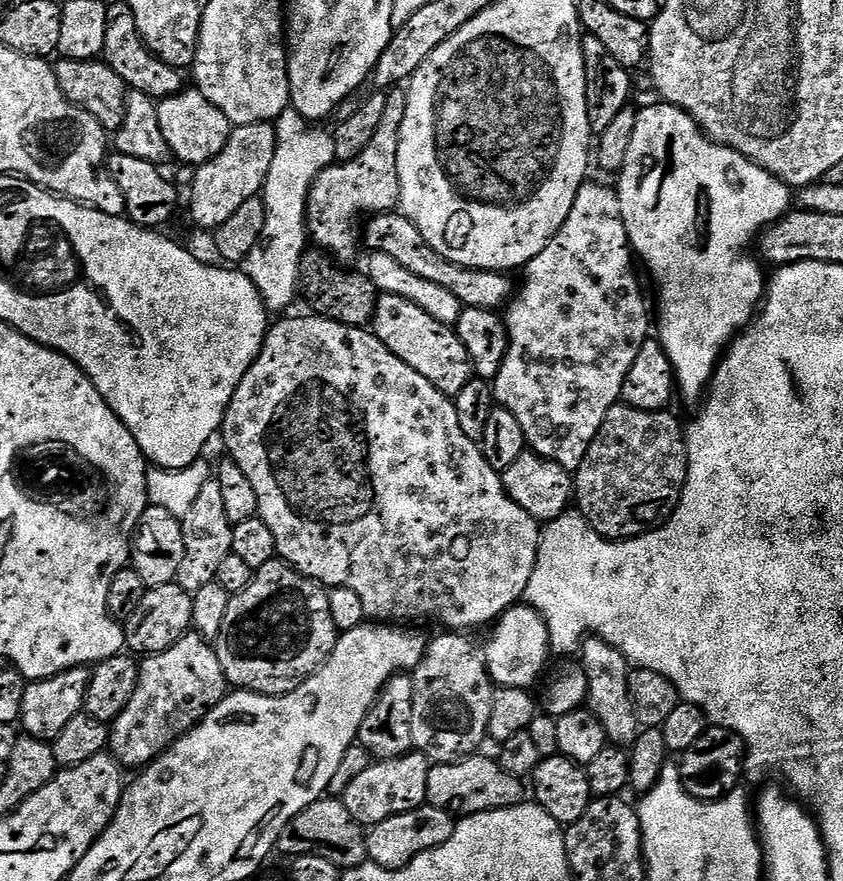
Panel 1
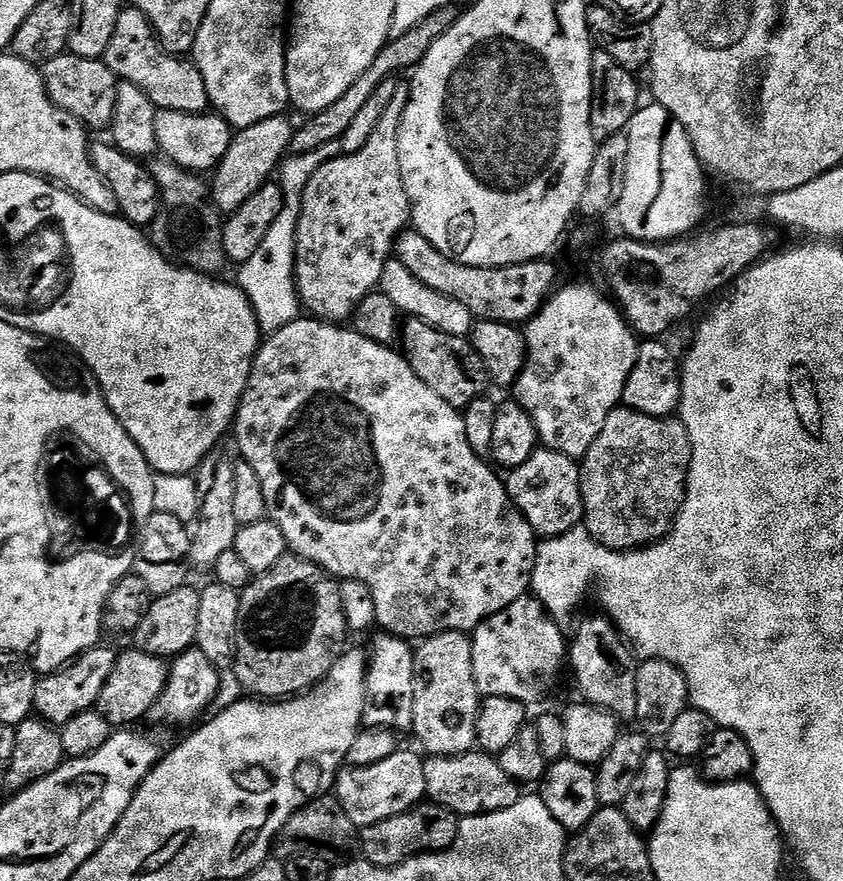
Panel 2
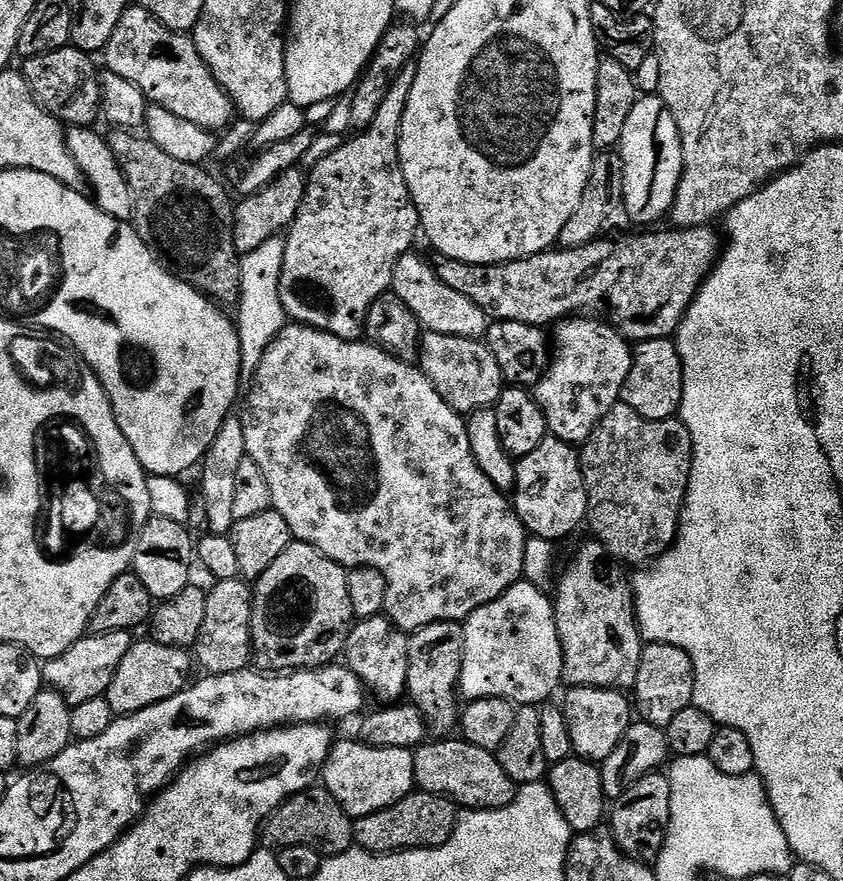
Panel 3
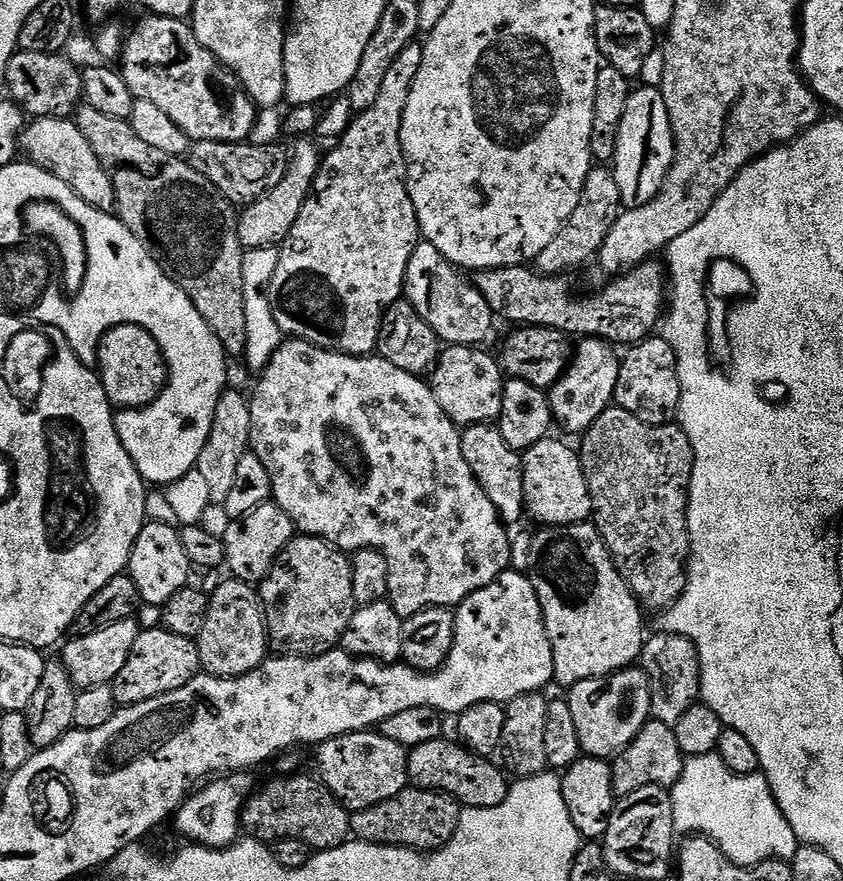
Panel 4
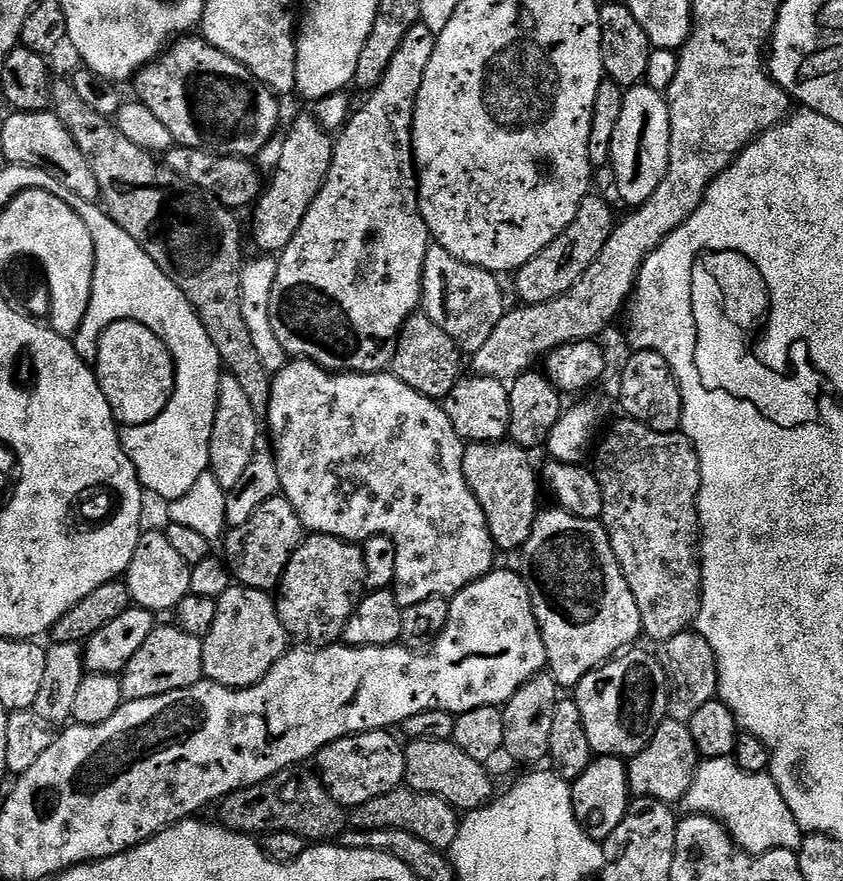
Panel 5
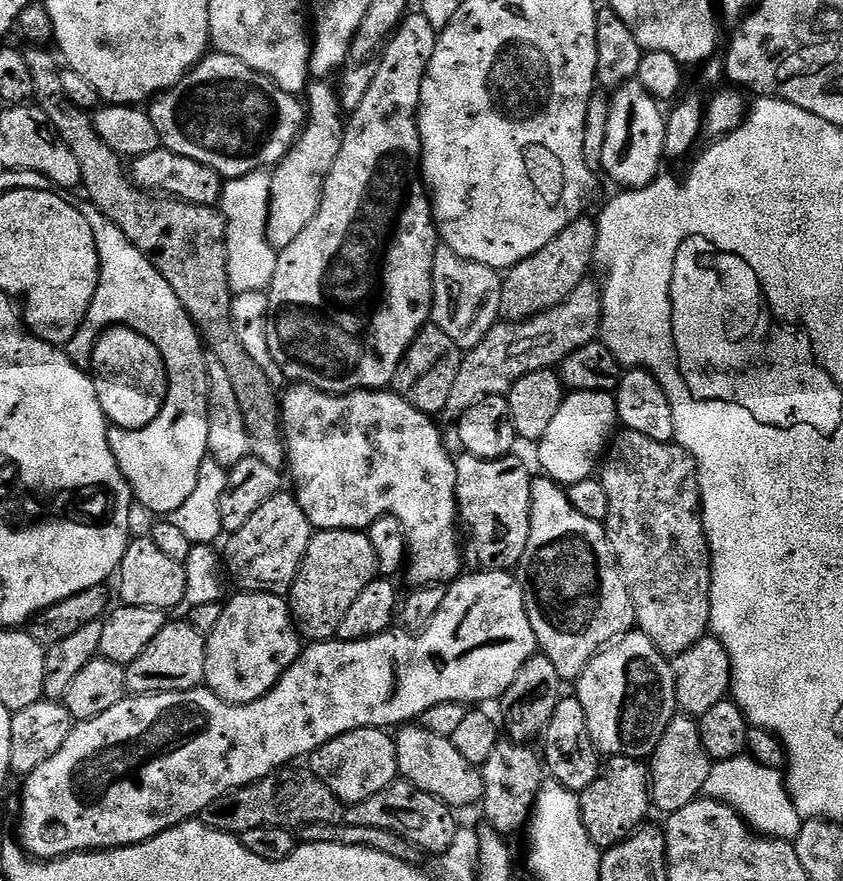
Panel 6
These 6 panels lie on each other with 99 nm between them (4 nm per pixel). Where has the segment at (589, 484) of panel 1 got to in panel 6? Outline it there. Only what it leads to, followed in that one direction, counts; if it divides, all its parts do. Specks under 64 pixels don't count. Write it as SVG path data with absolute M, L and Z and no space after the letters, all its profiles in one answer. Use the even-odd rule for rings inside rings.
M624 430L611 441L598 478L602 486L606 486L606 498L610 498L606 531L616 563L628 584L636 628L645 632L665 657L682 654L709 635L712 613L712 551L708 549L708 536L700 516L696 459L681 444L654 442L654 438L646 438L646 434Z

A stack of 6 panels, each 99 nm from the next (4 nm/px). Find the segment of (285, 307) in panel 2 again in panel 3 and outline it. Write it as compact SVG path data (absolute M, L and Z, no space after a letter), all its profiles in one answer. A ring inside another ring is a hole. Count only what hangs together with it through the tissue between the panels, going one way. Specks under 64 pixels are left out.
M275 236L270 238L270 242L262 242L258 250L243 253L240 262L240 298L238 301L240 317L237 315L234 323L240 335L240 386L244 390L251 388L266 350L286 326L284 307L280 297L280 279L285 254L284 240L280 236Z

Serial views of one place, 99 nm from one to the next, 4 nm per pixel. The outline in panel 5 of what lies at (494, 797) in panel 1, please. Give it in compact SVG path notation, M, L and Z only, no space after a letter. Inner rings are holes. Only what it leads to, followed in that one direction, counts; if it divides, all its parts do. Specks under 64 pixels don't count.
M414 740L404 748L404 778L407 787L413 788L415 792L434 794L465 813L485 807L493 799L492 780L484 768L487 767L481 761L470 758L466 750L458 750L458 746L451 740Z

